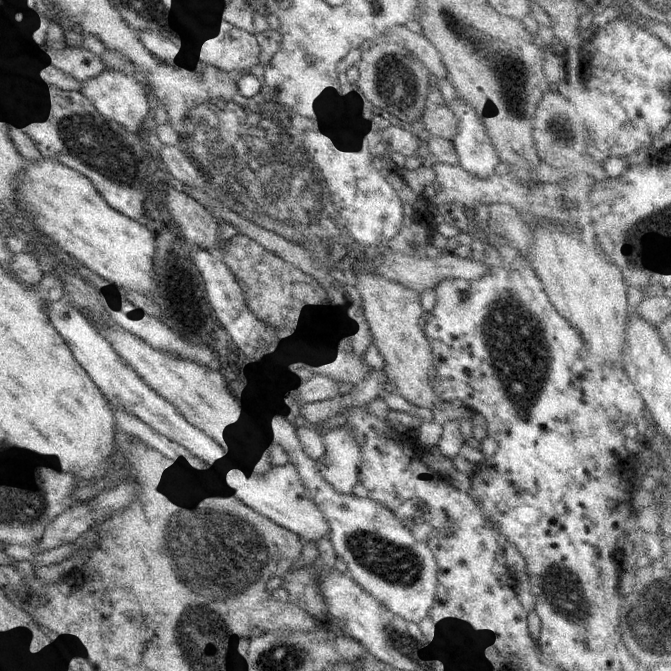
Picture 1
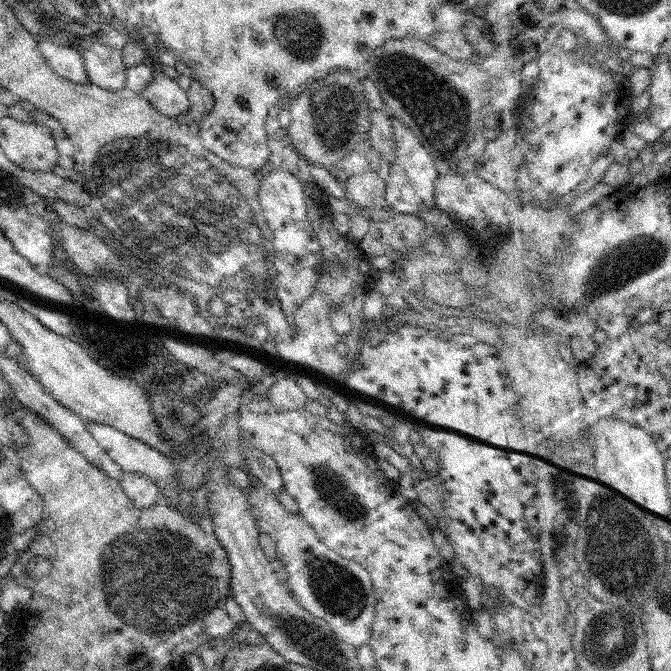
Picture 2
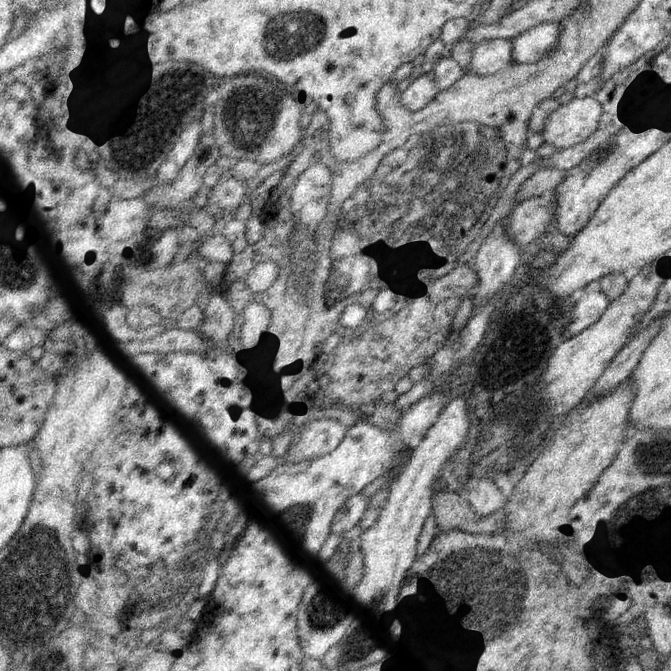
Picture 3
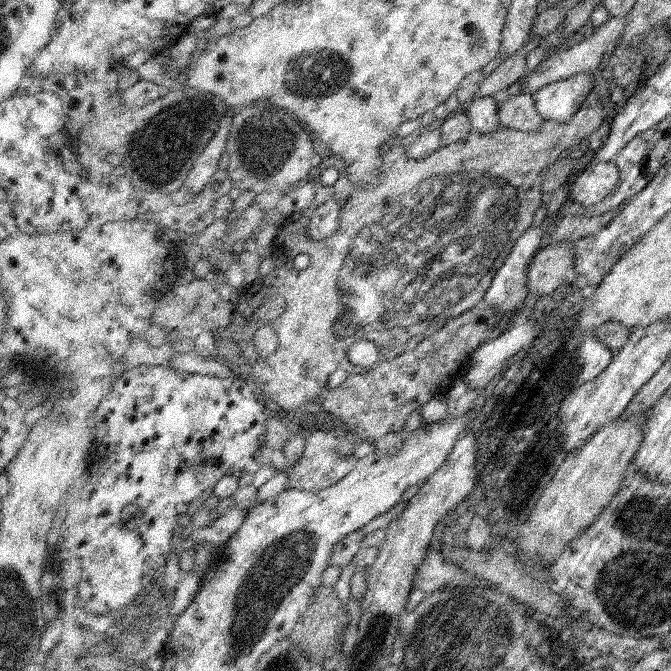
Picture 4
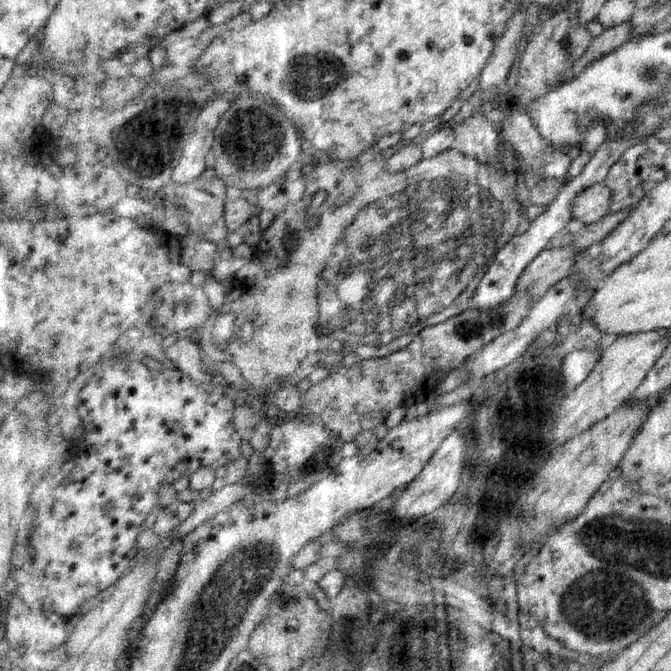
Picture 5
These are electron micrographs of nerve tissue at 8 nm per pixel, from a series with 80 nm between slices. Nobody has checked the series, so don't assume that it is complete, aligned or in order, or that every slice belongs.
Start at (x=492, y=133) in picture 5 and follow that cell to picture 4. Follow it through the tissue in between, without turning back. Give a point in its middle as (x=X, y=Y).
(x=484, y=112)

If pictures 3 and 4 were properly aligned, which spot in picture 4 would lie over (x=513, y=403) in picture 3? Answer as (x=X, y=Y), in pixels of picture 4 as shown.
(x=509, y=453)

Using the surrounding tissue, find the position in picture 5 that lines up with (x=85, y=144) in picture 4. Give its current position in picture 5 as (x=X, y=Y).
(x=73, y=136)

